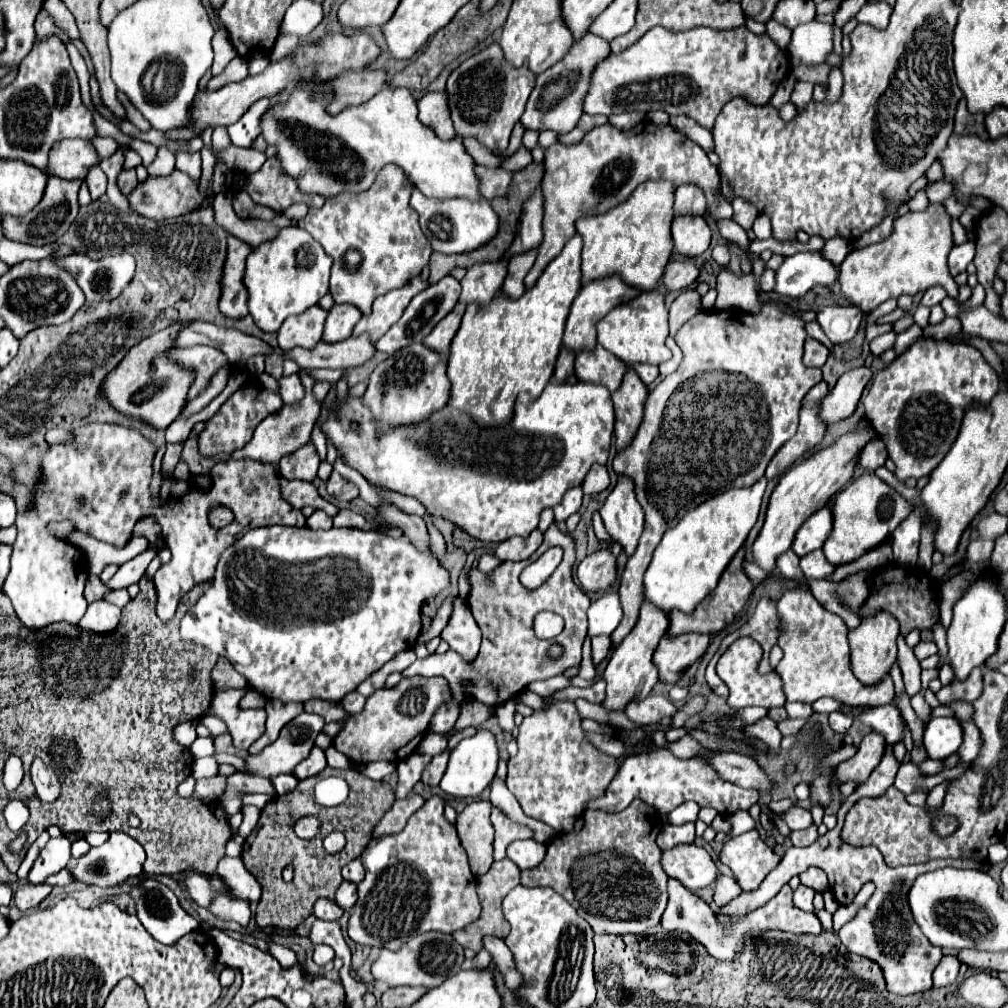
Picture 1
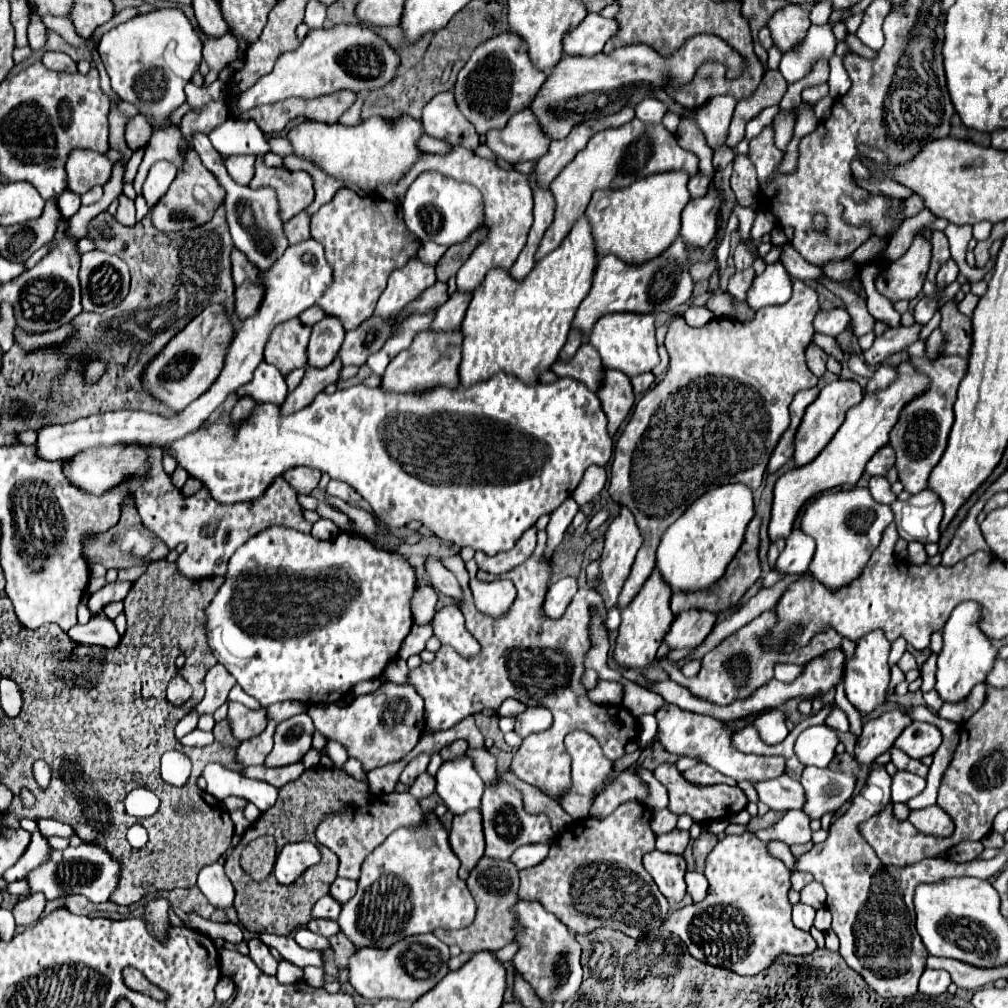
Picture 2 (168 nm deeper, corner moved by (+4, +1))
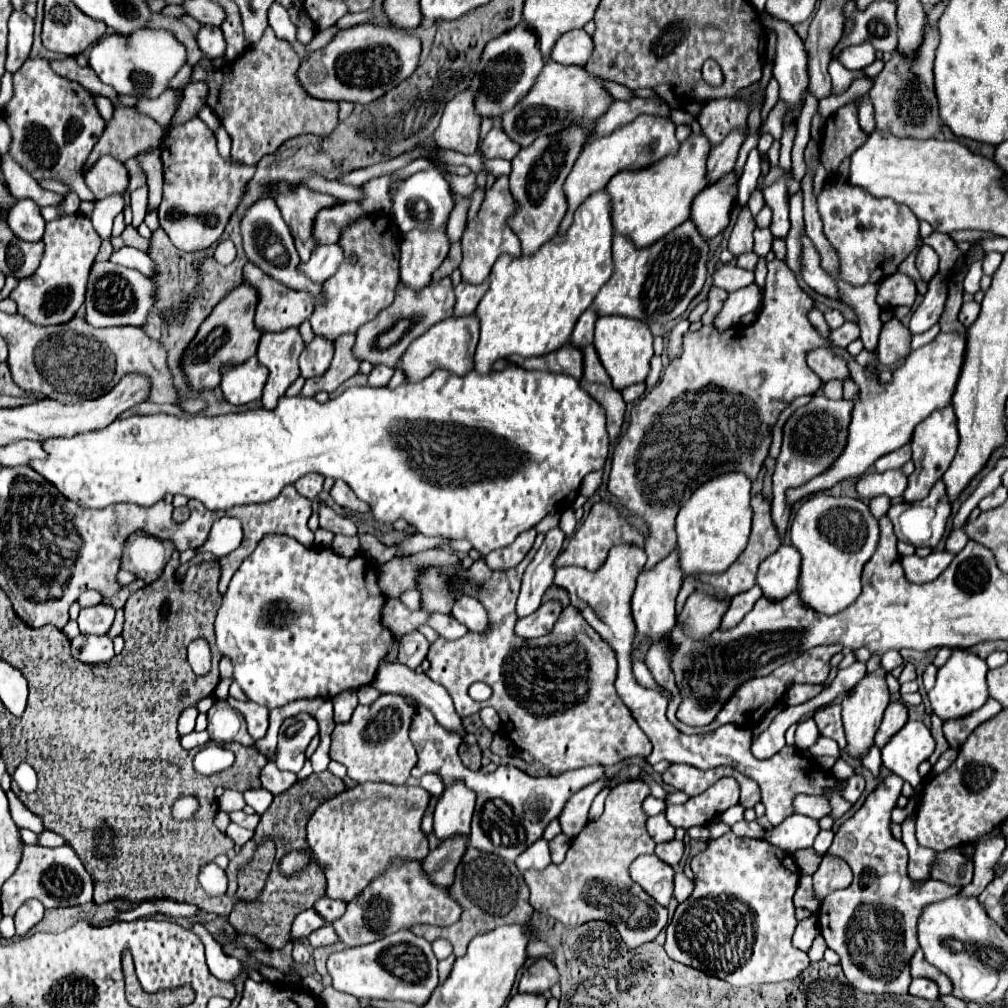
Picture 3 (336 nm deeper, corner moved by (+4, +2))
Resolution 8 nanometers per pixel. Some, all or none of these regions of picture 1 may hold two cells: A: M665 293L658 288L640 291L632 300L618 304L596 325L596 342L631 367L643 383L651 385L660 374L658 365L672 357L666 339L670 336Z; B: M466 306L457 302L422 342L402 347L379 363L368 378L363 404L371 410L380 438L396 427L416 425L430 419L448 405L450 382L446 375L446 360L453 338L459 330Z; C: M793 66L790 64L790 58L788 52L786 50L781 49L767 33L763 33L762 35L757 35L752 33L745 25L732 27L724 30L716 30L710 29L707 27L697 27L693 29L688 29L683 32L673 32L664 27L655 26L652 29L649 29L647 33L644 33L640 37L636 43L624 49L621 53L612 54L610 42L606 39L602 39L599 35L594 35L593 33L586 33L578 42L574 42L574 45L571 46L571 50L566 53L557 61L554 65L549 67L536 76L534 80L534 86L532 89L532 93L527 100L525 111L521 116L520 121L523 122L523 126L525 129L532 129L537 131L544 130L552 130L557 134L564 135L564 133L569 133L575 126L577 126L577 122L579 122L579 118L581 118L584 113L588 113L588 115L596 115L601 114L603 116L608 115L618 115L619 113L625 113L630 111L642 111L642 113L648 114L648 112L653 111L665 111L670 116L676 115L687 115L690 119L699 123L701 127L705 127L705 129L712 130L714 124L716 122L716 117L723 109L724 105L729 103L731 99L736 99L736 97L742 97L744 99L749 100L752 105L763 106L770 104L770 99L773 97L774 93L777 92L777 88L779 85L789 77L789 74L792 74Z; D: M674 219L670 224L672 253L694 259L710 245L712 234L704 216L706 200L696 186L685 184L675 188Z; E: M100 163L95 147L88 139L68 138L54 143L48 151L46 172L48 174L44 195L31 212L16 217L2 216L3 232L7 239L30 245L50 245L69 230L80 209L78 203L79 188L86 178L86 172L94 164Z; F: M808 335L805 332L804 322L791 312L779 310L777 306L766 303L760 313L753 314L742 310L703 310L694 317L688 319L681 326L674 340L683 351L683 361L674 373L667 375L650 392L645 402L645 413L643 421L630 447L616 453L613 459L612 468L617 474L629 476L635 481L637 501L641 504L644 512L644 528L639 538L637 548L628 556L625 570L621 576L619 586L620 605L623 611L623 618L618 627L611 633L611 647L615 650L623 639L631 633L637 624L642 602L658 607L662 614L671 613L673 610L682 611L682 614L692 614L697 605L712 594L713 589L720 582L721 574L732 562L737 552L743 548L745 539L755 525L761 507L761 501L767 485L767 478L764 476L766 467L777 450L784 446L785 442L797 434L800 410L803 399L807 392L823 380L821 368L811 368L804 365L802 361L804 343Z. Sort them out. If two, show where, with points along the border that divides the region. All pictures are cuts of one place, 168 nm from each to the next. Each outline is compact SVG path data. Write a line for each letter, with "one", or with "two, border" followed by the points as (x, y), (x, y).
A: two, border (630, 366), (635, 362), (647, 362), (657, 366)
B: two, border (422, 341), (425, 346), (432, 350), (441, 354), (447, 354)
C: two, border (612, 54), (605, 58), (592, 72), (591, 85), (583, 99), (582, 107), (584, 112)
D: two, border (703, 216), (700, 214), (686, 214), (674, 218)
E: two, border (48, 175), (56, 174), (62, 178), (78, 178), (82, 181)
F: two, border (763, 476), (749, 486), (730, 488), (707, 498), (662, 535), (644, 572), (642, 601)

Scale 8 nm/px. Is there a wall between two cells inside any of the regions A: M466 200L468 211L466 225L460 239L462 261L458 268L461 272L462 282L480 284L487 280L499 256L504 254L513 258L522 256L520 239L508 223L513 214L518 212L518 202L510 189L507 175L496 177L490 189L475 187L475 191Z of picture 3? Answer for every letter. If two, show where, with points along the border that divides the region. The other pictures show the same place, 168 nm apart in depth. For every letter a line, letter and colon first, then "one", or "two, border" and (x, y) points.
A: one

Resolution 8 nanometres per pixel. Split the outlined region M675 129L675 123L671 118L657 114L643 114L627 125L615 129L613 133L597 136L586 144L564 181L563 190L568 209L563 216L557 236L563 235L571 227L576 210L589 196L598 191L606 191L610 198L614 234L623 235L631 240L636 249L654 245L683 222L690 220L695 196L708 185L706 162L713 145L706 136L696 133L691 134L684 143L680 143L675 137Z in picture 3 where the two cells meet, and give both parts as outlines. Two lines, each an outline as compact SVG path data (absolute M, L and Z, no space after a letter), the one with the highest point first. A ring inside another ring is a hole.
M643 114L627 125L615 129L613 133L597 136L592 142L586 144L564 181L563 190L568 209L563 216L557 236L563 235L571 227L574 214L580 205L593 193L604 191L609 179L616 176L616 173L649 168L657 161L677 154L681 144L675 137L675 129L675 123L671 121L671 118L657 114Z
M691 134L680 143L678 153L638 171L620 171L611 177L605 190L610 198L614 234L631 240L636 249L654 245L683 222L690 220L695 196L708 185L706 162L712 143L706 136Z

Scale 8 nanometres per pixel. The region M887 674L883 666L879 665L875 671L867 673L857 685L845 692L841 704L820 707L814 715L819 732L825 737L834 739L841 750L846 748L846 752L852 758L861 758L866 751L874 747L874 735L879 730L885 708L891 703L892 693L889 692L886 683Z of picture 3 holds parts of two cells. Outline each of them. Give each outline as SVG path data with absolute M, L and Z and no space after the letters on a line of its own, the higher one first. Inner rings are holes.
M879 665L872 673L867 673L857 685L845 692L841 701L842 724L846 736L846 752L852 758L861 758L866 751L874 747L874 735L883 720L885 708L891 703L889 686L886 683L888 672Z
M829 704L818 708L817 713L814 715L814 721L823 736L834 739L841 750L846 748L841 704Z

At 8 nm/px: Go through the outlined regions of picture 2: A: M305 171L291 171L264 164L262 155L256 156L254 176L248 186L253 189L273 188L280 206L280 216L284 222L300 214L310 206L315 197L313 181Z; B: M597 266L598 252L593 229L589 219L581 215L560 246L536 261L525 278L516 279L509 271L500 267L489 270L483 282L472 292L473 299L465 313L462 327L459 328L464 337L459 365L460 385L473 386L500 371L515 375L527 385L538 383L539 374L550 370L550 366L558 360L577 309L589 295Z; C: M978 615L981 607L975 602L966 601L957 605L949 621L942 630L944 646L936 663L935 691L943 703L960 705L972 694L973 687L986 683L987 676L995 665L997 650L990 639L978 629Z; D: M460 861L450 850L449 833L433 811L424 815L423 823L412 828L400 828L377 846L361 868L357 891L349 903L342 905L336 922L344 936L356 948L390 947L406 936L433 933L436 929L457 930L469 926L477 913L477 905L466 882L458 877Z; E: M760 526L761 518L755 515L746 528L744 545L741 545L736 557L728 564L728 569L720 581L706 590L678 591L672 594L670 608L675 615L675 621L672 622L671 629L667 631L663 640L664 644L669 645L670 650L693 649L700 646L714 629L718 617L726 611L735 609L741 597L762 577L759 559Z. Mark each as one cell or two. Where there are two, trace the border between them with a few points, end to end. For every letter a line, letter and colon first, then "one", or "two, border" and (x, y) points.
A: one
B: one
C: one
D: one
E: two, border (675, 615), (684, 609), (690, 608), (706, 609), (719, 615)

